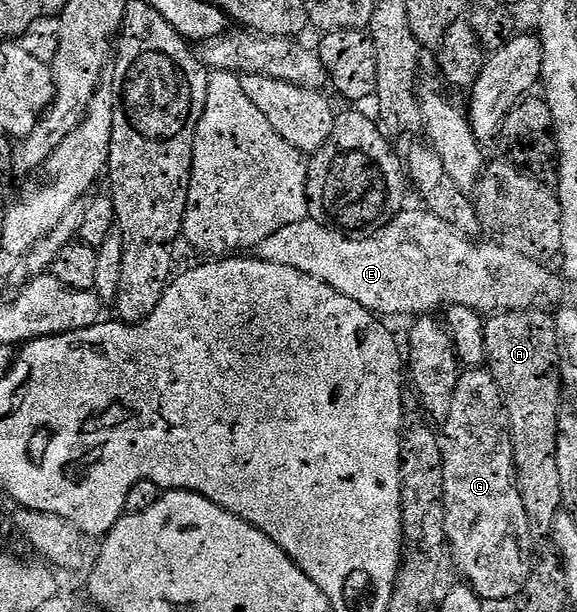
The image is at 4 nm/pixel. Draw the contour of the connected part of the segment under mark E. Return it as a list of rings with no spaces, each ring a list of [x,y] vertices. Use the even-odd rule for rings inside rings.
[[[403,208],[387,226],[379,226],[377,230],[365,236],[347,236],[336,232],[334,227],[325,226],[307,216],[304,221],[287,224],[280,232],[272,232],[268,240],[264,240],[256,248],[256,256],[268,264],[284,264],[284,268],[296,268],[296,272],[304,272],[356,300],[373,314],[410,314],[409,316],[426,316],[437,306],[449,308],[463,306],[477,310],[483,316],[495,312],[511,310],[533,310],[538,302],[550,290],[550,274],[537,258],[520,256],[520,252],[512,252],[512,248],[497,246],[489,240],[475,240],[465,236],[452,224],[440,220],[430,210]]]

